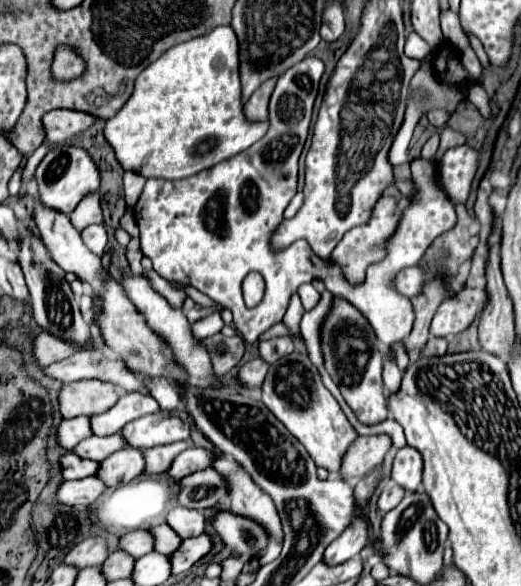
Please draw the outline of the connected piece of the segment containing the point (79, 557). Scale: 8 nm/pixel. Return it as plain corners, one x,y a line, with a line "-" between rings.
90,536
84,542
76,544
66,554
66,558
62,562
68,564
68,566
74,566
78,570
82,570
82,568
90,568
90,566
100,566
106,560
106,556
108,556
108,550
106,550
104,538

